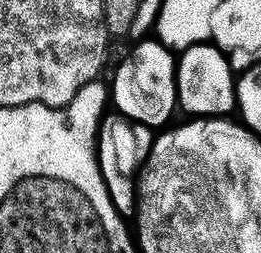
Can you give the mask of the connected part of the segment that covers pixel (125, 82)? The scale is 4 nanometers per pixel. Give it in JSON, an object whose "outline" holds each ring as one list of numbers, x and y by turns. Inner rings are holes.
{"outline":[[141,39,135,44,110,81,111,103,117,113,132,121,153,128,165,127,178,104,174,70,164,62,164,46,159,39]]}

